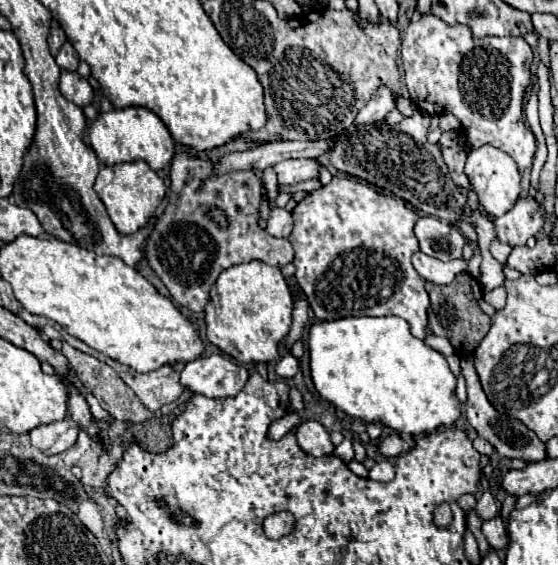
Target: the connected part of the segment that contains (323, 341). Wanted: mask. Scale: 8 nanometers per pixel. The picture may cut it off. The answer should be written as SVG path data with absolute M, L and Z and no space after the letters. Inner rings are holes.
M351 316L345 320L315 322L309 328L307 344L315 390L321 394L323 400L331 402L335 408L353 418L365 422L381 422L399 434L423 436L451 426L461 414L459 400L455 396L455 376L451 374L445 356L429 348L423 340L415 338L403 318Z

